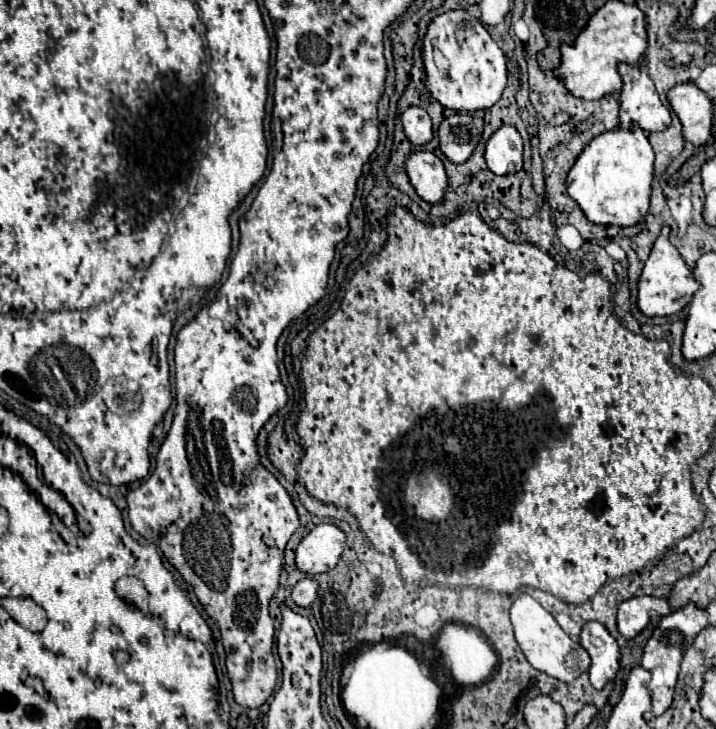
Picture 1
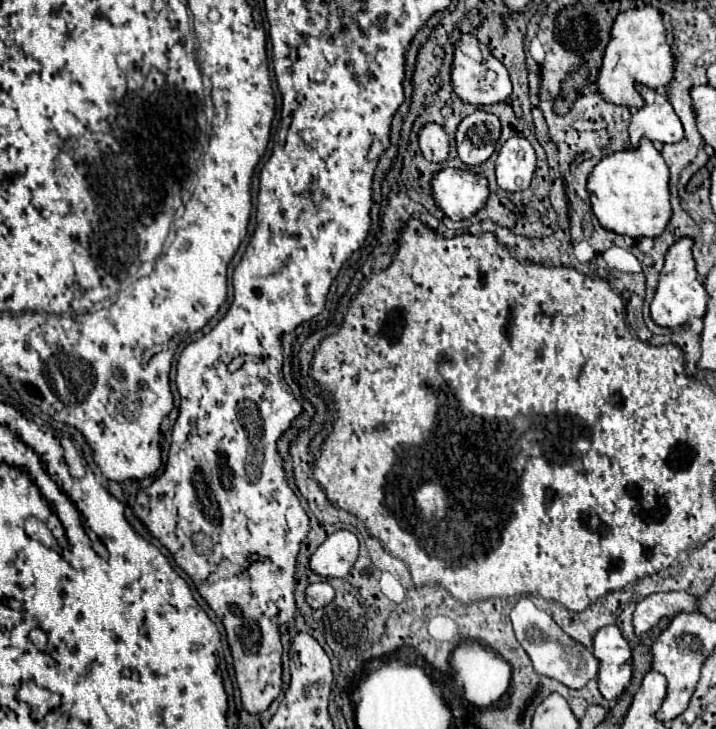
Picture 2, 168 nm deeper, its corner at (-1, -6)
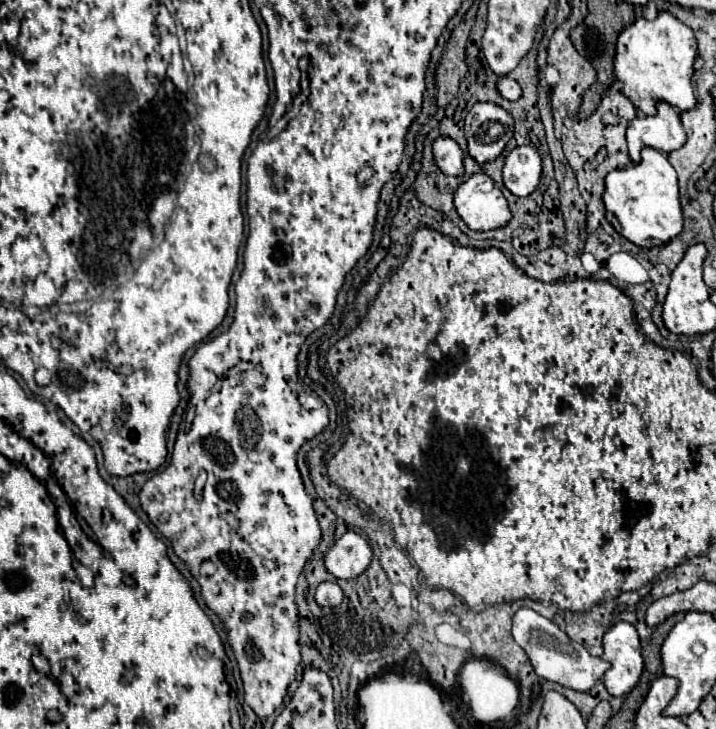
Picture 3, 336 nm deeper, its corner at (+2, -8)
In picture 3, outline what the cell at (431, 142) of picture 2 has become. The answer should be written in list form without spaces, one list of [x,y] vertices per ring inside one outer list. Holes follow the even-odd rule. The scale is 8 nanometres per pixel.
[[[438,136],[434,140],[432,152],[434,152],[436,166],[444,174],[452,174],[452,176],[460,176],[462,174],[462,170],[464,170],[464,166],[462,166],[462,150],[452,138]]]

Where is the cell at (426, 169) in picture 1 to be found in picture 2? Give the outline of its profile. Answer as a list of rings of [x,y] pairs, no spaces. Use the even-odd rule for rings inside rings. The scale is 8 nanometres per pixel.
[[[445,168],[431,180],[437,206],[451,220],[473,218],[489,200],[489,182],[471,170]]]

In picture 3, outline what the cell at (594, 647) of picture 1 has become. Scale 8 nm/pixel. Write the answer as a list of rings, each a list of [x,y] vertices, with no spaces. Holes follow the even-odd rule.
[[[618,622],[604,634],[602,646],[602,658],[610,662],[604,674],[604,686],[612,696],[626,696],[640,680],[644,666],[638,632],[632,624]]]

